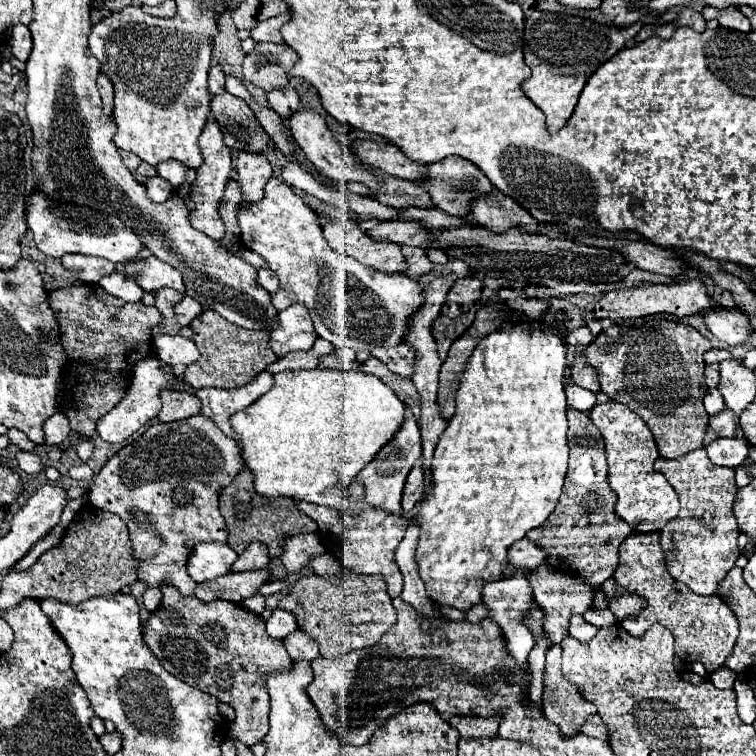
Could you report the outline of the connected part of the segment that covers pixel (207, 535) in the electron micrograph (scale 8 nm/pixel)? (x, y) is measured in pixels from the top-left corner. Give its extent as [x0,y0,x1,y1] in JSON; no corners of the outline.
[89,414,243,596]

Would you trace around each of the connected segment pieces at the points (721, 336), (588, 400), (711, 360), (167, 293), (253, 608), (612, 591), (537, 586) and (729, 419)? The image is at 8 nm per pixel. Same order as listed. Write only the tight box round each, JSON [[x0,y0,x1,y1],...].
[[703,308,753,346],[565,384,597,412],[705,348,733,364],[155,288,185,318],[241,594,265,614],[601,578,645,620],[527,564,593,644],[709,408,735,436]]

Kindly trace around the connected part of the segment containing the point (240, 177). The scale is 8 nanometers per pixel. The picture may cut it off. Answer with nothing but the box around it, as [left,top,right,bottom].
[235,152,273,204]

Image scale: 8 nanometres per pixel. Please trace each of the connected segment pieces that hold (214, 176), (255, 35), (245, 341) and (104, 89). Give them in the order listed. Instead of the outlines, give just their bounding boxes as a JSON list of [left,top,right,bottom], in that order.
[[189,120,231,240],[251,14,289,42],[183,308,277,388],[97,72,113,116]]

